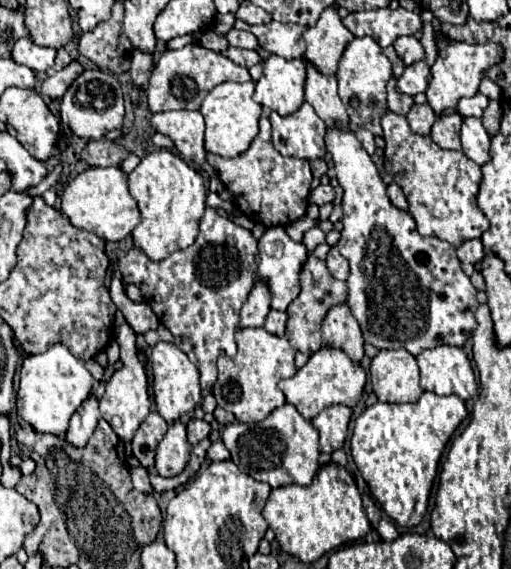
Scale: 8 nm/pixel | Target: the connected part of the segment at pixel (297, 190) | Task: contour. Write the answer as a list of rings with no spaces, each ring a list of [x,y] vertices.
[[[261,117],[261,131],[253,139],[251,147],[237,157],[221,157],[215,153],[205,153],[207,163],[219,173],[219,179],[233,195],[233,205],[247,215],[251,221],[265,227],[289,225],[307,213],[311,197],[311,169],[307,159],[283,157],[271,143],[271,123],[267,117]]]

